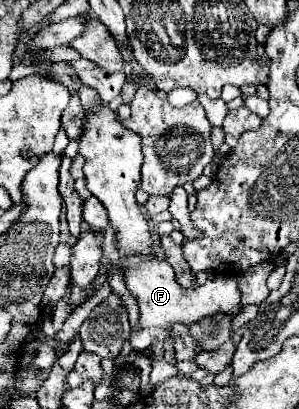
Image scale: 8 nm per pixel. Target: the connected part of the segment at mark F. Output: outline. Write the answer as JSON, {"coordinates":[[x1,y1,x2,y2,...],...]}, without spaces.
{"coordinates":[[121,257,121,271,127,283,127,289,139,303,139,327,171,327,175,323,193,325,201,319,213,317,217,313,223,315,239,315,241,307,241,293,235,277,219,275,209,279,205,285,183,289,173,275,173,267,161,259,145,259,145,257]]}

